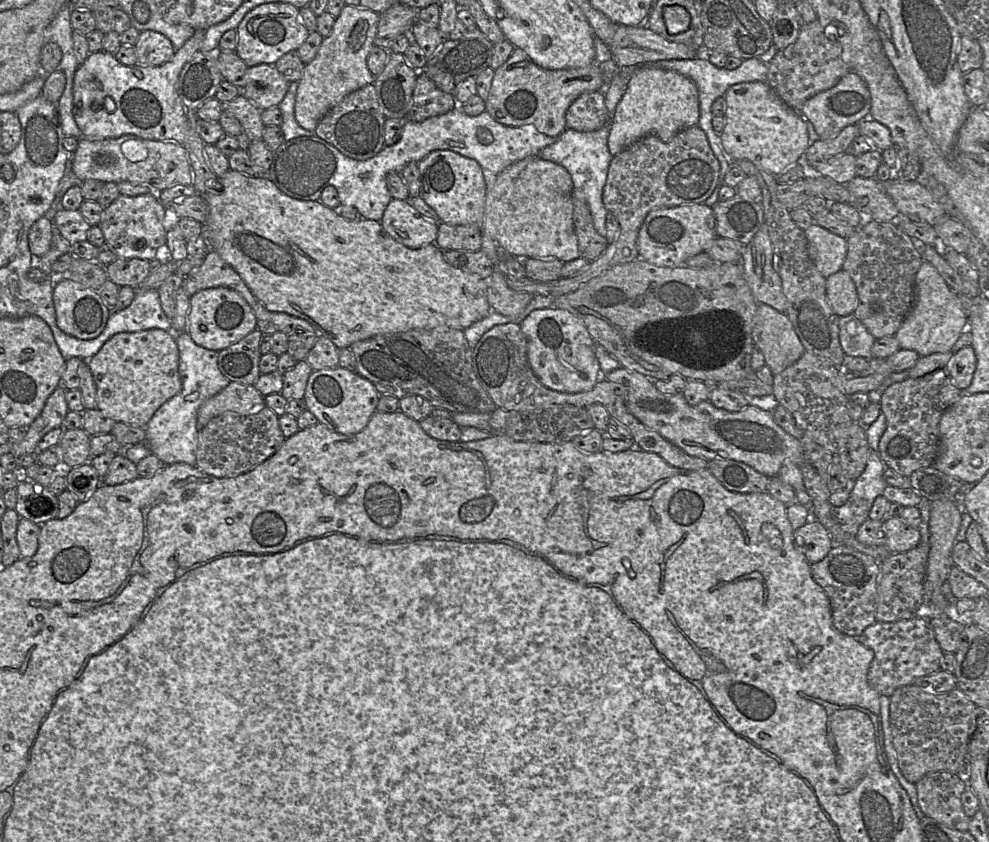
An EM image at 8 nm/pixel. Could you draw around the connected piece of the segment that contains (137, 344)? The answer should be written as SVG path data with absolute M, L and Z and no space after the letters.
M158 328L115 334L88 360L96 385L97 409L115 422L145 428L166 401L179 394L179 350L176 335Z

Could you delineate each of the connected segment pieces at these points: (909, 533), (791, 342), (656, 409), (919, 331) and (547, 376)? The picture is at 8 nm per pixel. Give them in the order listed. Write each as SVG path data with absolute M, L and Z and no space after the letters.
M899 517L883 521L885 546L891 553L907 552L916 547L921 539L918 528L906 524Z
M763 303L757 307L753 341L774 375L794 364L806 351L788 316Z
M623 367L611 371L606 375L605 379L622 384L627 389L627 408L640 422L649 429L658 432L666 440L690 456L704 458L707 461L715 458L724 458L744 462L769 478L779 473L786 460L790 460L798 466L803 461L801 443L775 422L770 411L762 410L755 405L749 404L741 411L729 412L715 407L710 400L691 406L687 403L683 394L662 393L645 375Z
M923 261L915 279L914 302L909 314L895 334L900 348L916 351L920 357L933 353L945 353L955 350L955 345L967 329L967 310L960 296L955 293L930 263Z
M552 306L532 311L520 327L527 340L531 369L545 387L563 393L580 393L591 390L599 381L595 342L579 318Z

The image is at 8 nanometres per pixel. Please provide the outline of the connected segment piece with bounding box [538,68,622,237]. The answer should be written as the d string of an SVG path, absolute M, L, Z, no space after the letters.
M621 68L618 69L613 77L605 94L605 105L609 113L609 122L602 128L591 132L580 132L567 128L553 144L543 148L538 155L543 160L554 162L567 169L571 175L574 189L581 190L586 198L596 231L604 237L606 236L606 216L608 210L603 203L603 189L607 180L609 165L613 158L608 148L608 136L610 122L620 102L620 94L622 93L621 78L618 79L620 70Z

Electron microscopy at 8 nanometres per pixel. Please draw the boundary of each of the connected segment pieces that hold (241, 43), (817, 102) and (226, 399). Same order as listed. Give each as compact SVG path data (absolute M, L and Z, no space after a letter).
M265 3L250 10L238 25L236 52L248 67L274 65L286 53L298 50L308 35L297 7L291 3Z
M849 72L834 87L806 100L800 113L811 121L821 140L829 140L835 138L845 127L859 124L870 117L870 109L871 97L867 85L855 72Z
M230 382L222 391L204 401L200 406L197 412L198 433L212 418L225 412L250 415L259 412L265 406L264 396L254 385Z

